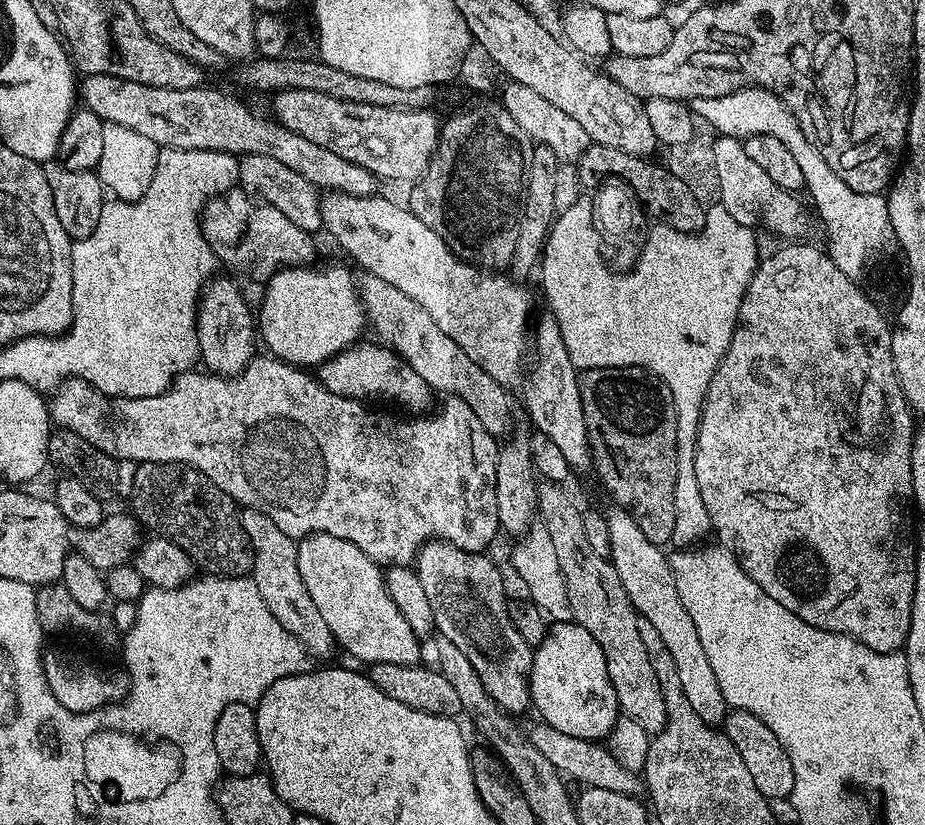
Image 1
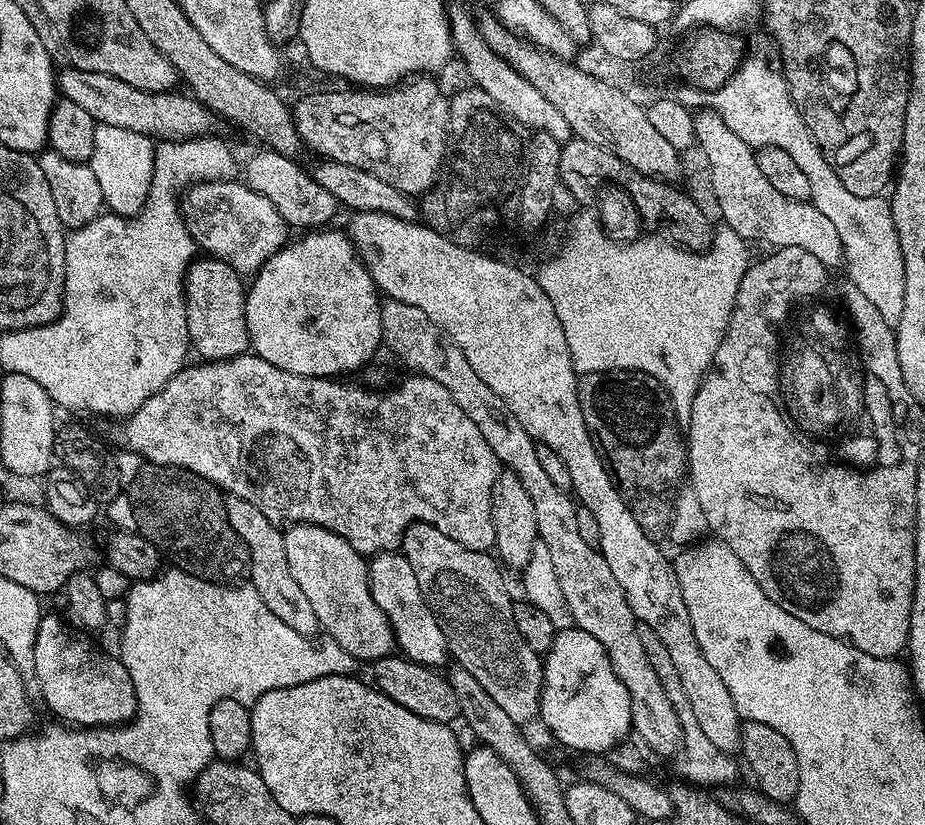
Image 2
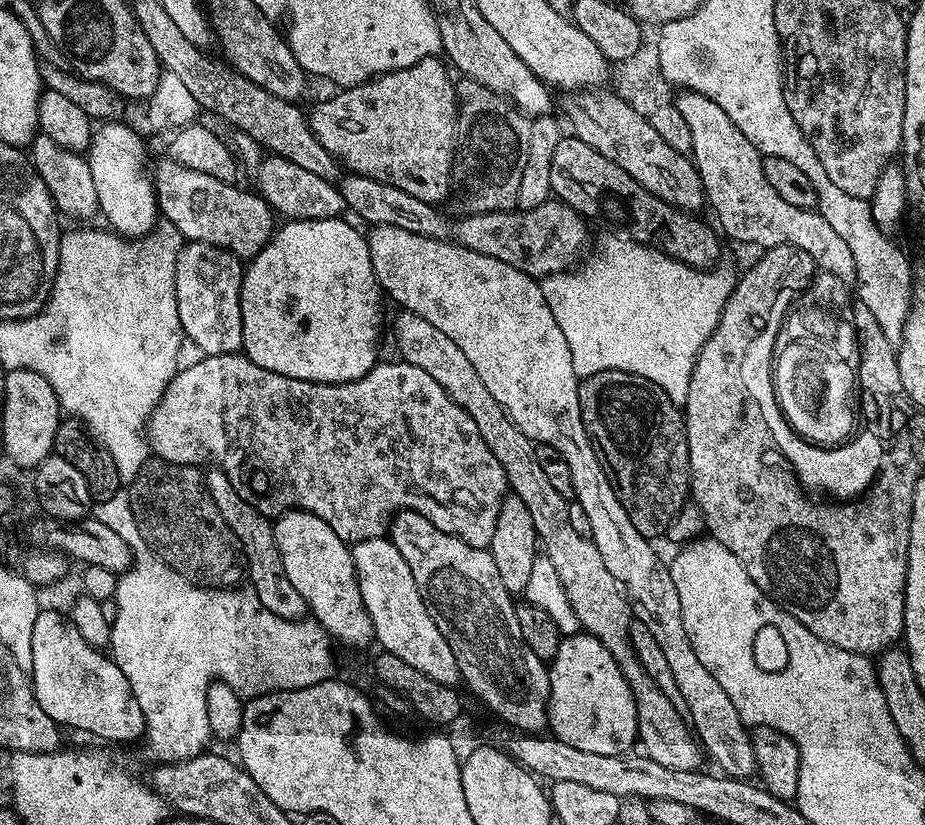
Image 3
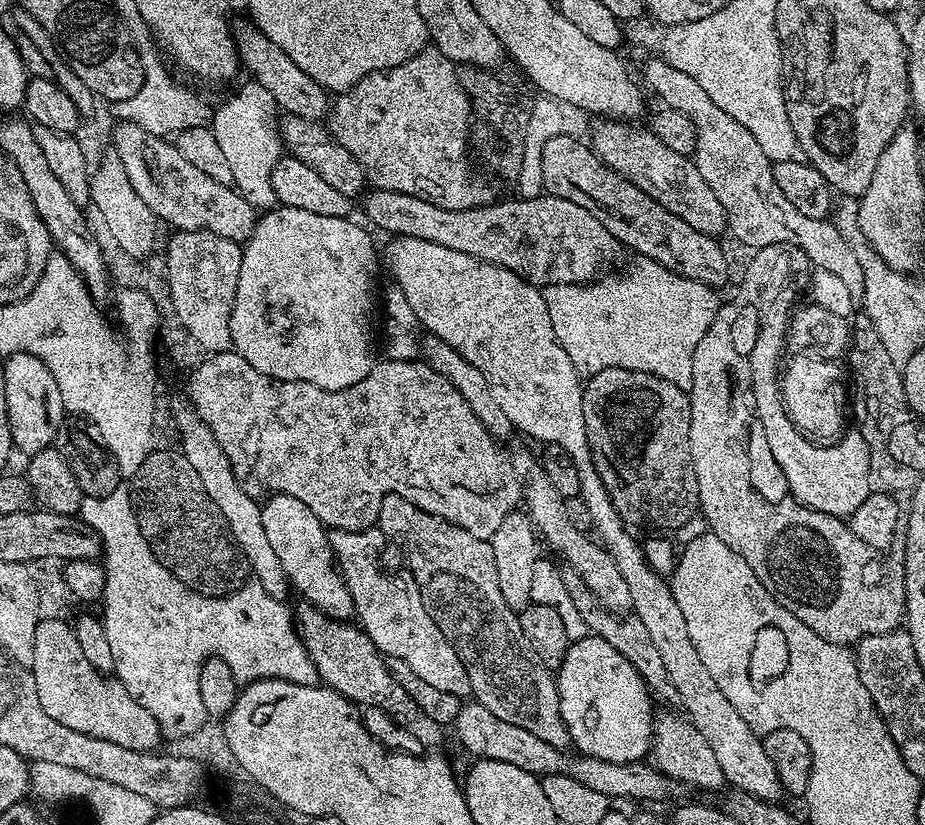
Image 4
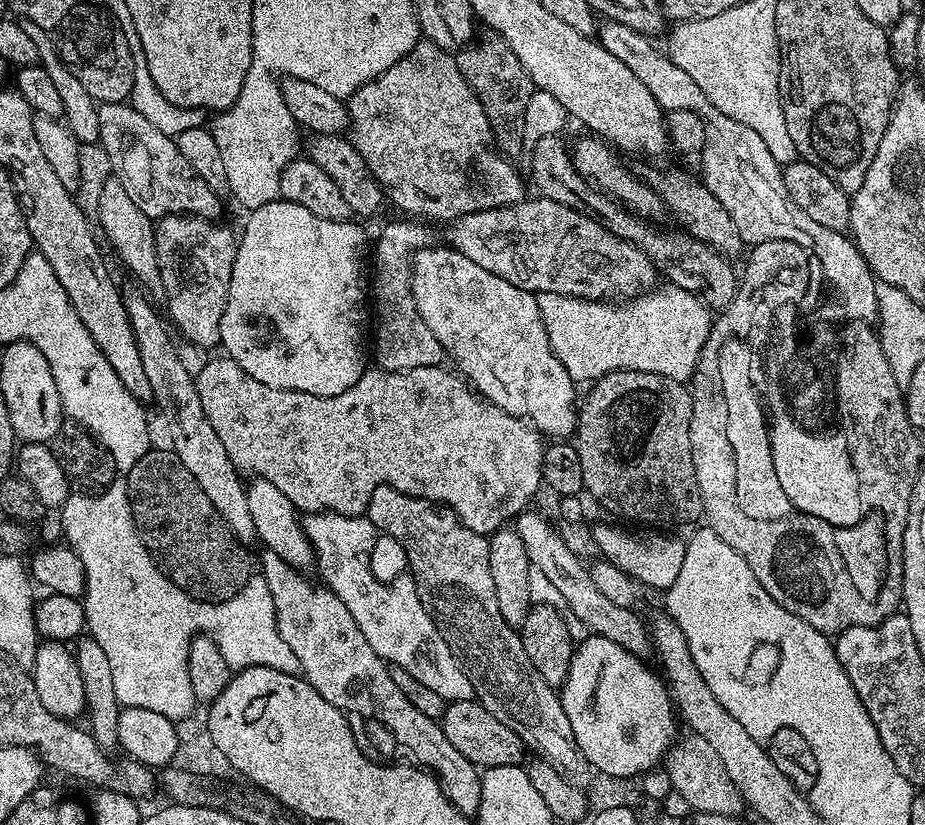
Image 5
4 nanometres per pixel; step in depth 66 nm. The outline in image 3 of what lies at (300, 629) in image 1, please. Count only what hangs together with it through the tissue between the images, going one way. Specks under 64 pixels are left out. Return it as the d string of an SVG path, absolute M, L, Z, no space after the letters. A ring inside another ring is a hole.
M212 466L209 469L204 472L204 481L210 490L210 498L214 498L214 506L218 506L218 514L222 514L226 526L234 530L244 548L247 583L252 591L258 594L266 610L278 614L278 618L303 621L309 615L308 603L302 598L302 594L298 594L298 590L294 590L290 578L286 578L286 570L282 570L282 558L274 542L273 521L263 516L254 506L250 506L250 502L246 502L246 498L242 498L242 494L234 490L230 478L226 478L221 468Z

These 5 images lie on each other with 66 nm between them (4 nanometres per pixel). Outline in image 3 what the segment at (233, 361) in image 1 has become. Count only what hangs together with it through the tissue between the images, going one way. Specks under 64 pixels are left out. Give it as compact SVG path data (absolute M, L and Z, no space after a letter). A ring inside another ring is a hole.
M197 240L187 241L176 256L176 301L180 311L180 325L184 327L184 335L197 348L197 353L204 356L221 356L236 354L244 347L242 342L242 306L240 291L244 281L245 265L241 257L230 250L219 248Z

